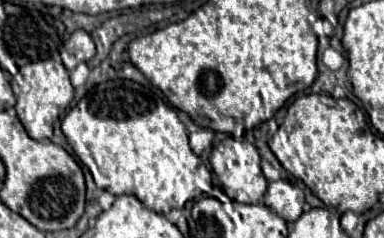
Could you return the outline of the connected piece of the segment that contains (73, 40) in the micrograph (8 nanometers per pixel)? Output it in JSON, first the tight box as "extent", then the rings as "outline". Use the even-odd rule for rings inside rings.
{"extent":[60,30,95,70],"outline":[[[75,30],[65,40],[60,49],[60,57],[64,66],[72,70],[81,62],[87,62],[95,56],[95,42],[85,30]]]}

